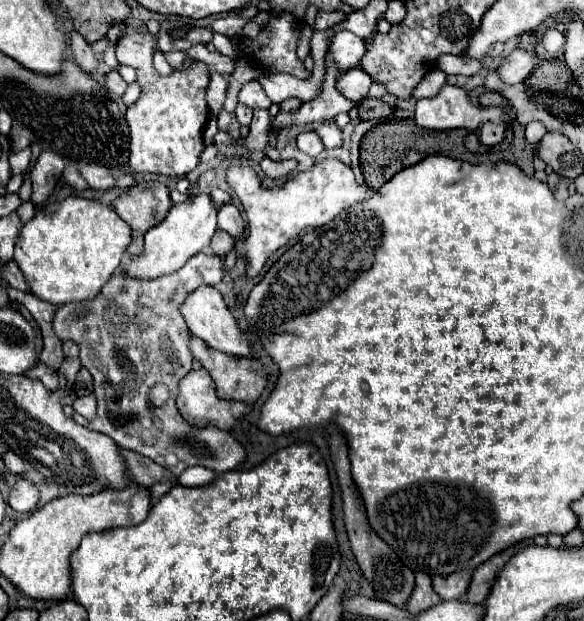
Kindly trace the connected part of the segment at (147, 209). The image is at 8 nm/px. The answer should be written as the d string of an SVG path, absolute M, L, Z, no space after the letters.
M138 181L112 201L112 209L132 229L132 243L126 249L128 255L140 253L142 235L150 227L158 225L168 215L172 205L170 191L160 181Z

